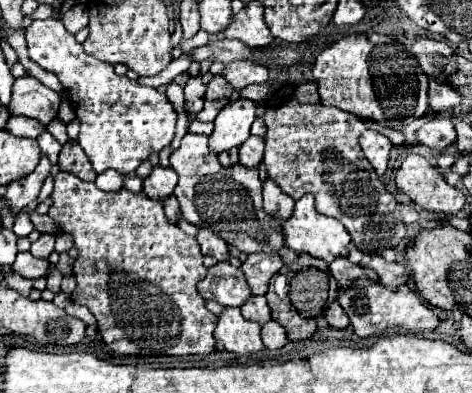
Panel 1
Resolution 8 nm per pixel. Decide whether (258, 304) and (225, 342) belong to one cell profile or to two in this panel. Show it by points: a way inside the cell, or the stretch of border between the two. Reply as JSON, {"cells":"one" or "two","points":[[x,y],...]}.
{"cells":"two","points":[[240,308],[242,316],[246,318],[246,320],[257,322],[261,327]]}

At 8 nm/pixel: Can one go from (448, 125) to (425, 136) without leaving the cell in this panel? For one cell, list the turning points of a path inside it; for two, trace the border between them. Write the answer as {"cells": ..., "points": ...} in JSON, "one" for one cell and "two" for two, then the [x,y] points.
{"cells":"one","points":[[434,133]]}

